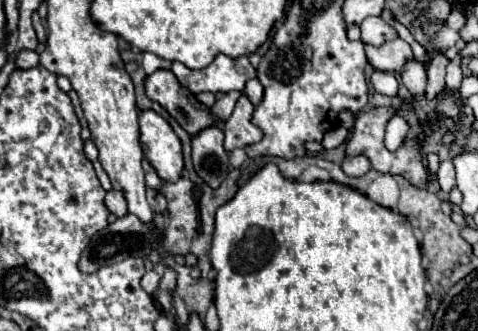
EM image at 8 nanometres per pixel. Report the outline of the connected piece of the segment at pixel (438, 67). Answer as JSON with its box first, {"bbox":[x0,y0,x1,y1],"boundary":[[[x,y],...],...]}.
{"bbox":[425,55,449,99],"boundary":[[[437,55],[431,59],[427,67],[427,87],[425,87],[425,97],[435,99],[443,89],[445,89],[445,67],[449,59],[445,55]]]}

